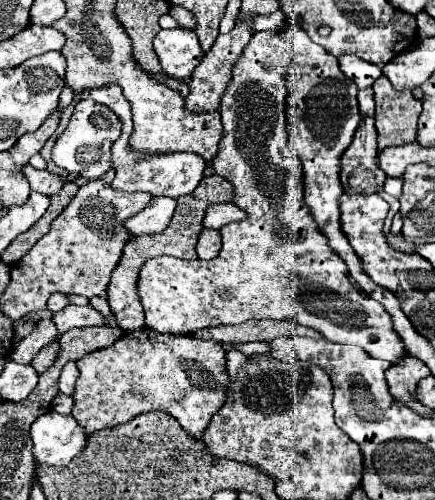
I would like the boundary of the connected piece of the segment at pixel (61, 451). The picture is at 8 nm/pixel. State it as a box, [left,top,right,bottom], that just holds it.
[30,410,86,468]

